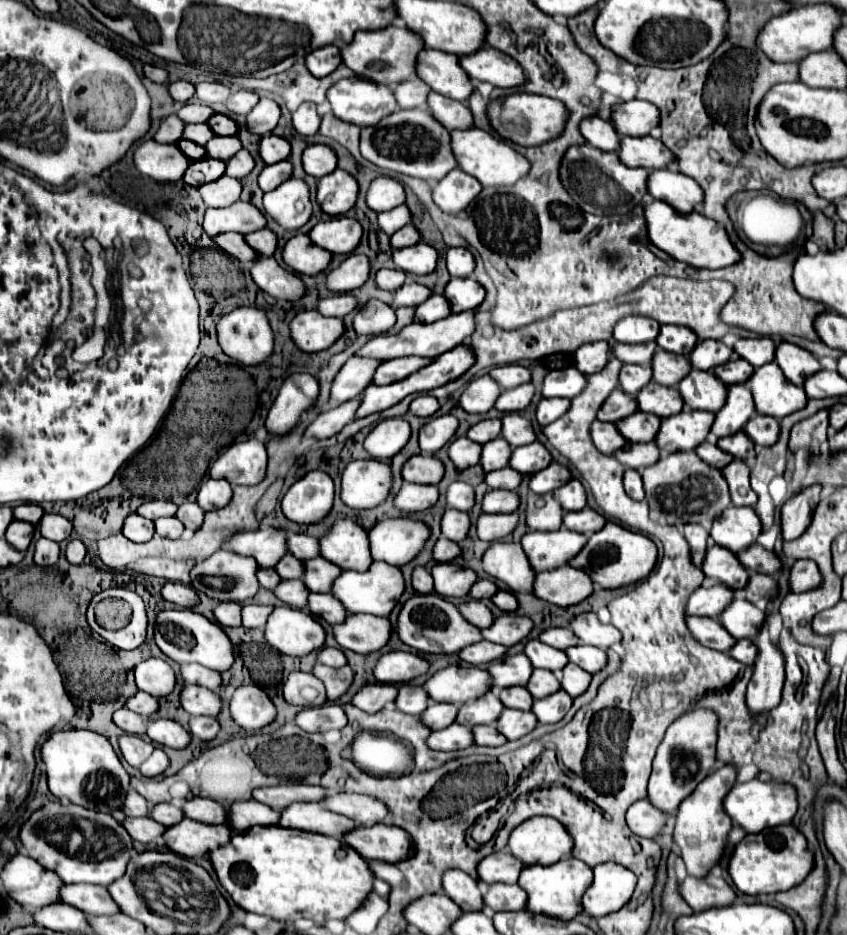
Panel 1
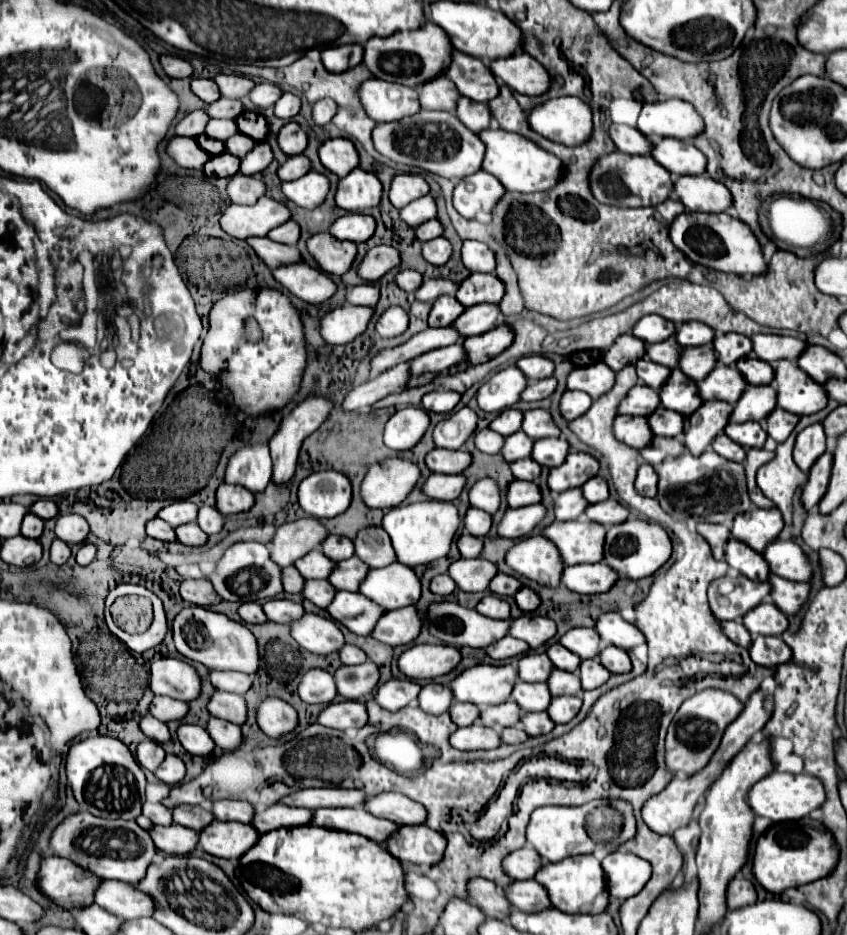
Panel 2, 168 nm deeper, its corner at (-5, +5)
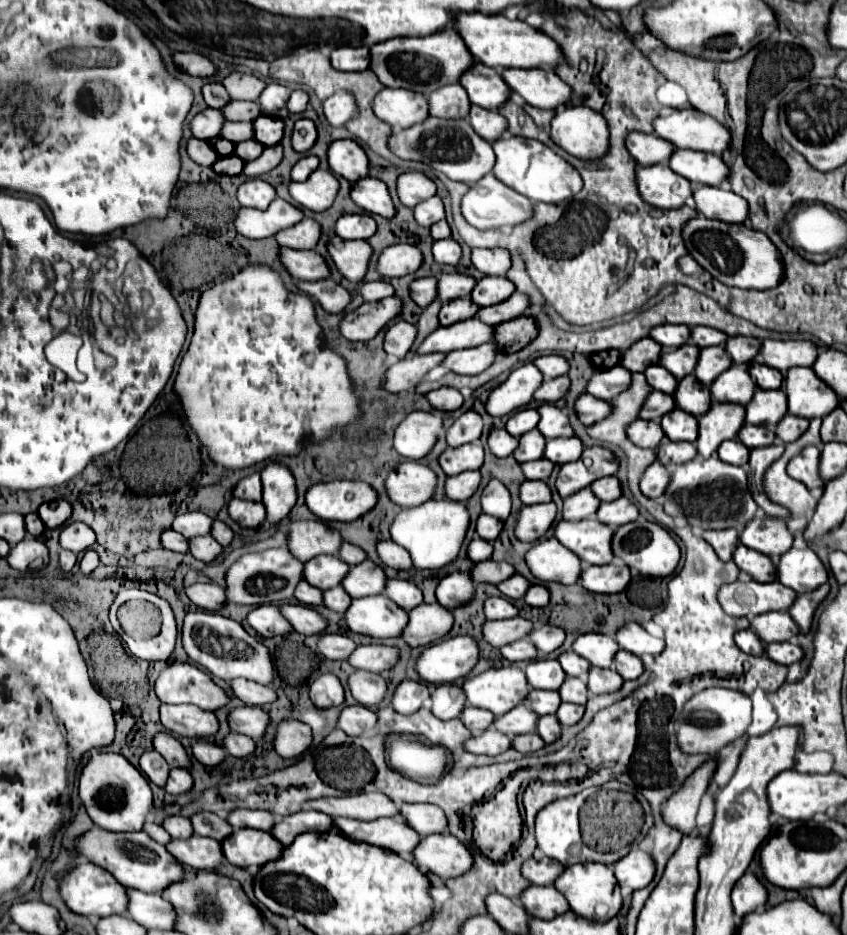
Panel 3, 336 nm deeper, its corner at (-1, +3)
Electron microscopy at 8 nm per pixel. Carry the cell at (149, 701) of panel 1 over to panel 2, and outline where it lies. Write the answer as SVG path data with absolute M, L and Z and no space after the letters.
M155 696L151 702L151 714L159 718L161 722L171 722L171 720L181 720L189 712L187 702L179 702L167 696Z

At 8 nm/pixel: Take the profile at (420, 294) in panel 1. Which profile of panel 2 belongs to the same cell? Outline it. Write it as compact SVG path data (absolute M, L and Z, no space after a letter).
M431 278L425 280L423 286L415 292L415 298L421 298L423 302L435 302L439 296L443 294L455 296L455 292L457 292L457 282L447 278Z

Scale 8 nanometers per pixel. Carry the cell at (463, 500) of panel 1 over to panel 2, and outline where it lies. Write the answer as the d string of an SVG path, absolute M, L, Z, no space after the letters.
M483 478L481 482L477 482L471 488L469 500L471 500L473 508L495 514L499 510L499 506L501 506L501 492L499 492L497 482L493 478Z

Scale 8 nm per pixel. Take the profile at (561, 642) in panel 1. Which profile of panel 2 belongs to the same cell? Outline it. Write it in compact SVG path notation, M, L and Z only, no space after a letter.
M573 628L563 638L561 644L575 652L579 658L597 658L601 652L601 636L595 628Z

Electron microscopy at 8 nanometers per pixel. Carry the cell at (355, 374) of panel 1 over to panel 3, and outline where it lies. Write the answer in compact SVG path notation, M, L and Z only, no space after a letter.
M475 318L461 320L457 324L433 330L417 348L419 354L453 352L461 348L475 348L493 340L493 326L487 326Z

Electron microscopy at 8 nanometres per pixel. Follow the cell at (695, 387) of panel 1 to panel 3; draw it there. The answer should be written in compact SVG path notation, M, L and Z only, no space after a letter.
M733 364L729 370L719 374L711 384L713 402L733 402L733 404L747 404L753 396L757 384L753 384L749 372L743 366Z

